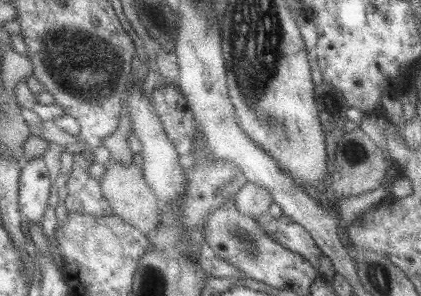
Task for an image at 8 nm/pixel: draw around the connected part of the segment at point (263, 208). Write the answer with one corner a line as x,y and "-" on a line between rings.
247,182
234,197
237,210
241,214
257,220
262,214
268,213
274,203
273,196
263,187

